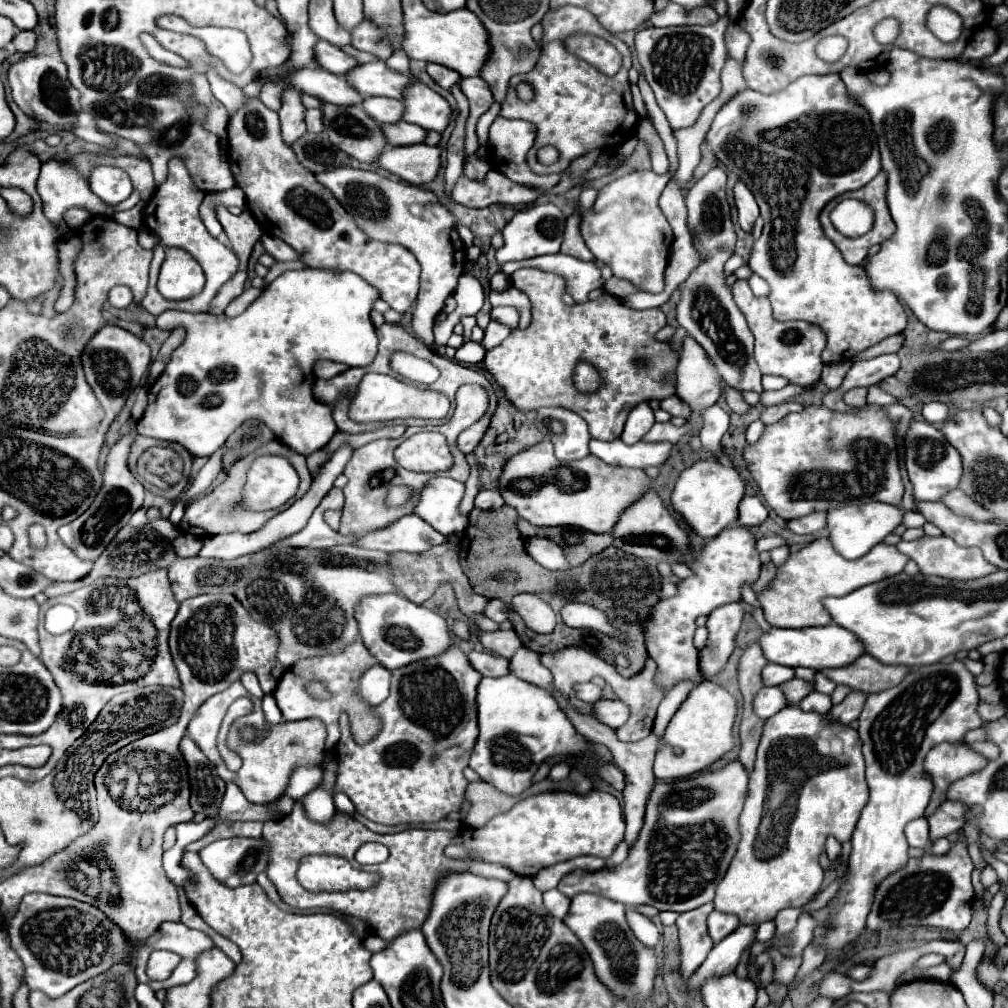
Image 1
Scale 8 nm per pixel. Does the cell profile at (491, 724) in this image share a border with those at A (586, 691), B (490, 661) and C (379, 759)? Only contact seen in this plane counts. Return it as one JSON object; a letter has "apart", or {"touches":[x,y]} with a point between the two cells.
{"A":"apart","B":{"touches":[495,676]},"C":{"touches":[476,721]}}

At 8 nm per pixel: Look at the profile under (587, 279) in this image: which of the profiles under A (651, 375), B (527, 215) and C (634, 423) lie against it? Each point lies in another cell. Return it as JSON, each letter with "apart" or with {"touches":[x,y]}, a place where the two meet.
{"A":{"touches":[545,271]},"B":{"touches":[530,257]},"C":"apart"}

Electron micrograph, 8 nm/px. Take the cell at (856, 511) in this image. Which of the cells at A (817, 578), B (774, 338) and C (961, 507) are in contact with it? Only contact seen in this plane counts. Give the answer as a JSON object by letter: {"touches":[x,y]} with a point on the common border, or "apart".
{"A":{"touches":[847,558]},"B":"apart","C":"apart"}

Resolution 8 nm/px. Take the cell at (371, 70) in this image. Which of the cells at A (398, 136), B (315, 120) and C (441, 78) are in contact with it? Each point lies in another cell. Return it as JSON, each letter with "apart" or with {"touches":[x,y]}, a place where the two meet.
{"A":"apart","B":"apart","C":"apart"}

